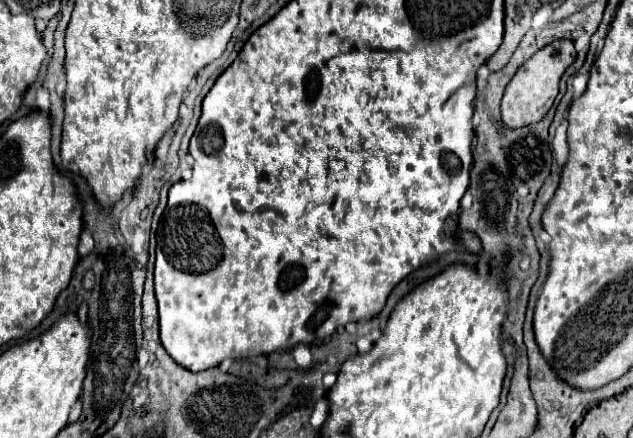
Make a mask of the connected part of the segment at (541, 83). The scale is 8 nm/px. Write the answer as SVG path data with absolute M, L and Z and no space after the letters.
M558 39L558 41L542 47L538 53L534 53L532 59L528 59L526 63L520 65L520 69L514 73L514 77L506 85L502 105L500 105L502 121L508 129L518 129L524 125L538 123L548 113L548 109L552 107L552 103L558 95L560 77L574 63L574 57L576 57L574 43L568 39Z

